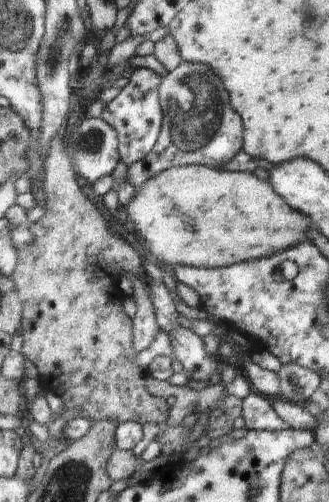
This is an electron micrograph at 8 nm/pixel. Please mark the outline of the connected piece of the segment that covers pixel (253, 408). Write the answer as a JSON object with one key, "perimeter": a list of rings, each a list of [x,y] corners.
{"perimeter":[[[252,392],[245,402],[243,418],[248,430],[288,430],[293,426],[278,414],[266,395]]]}

